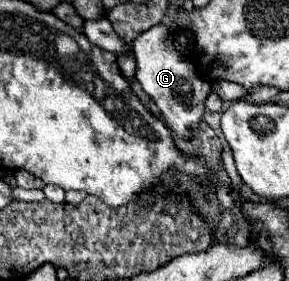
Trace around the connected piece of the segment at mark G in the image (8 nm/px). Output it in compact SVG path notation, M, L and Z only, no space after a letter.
M154 25L144 31L132 45L136 57L136 79L142 89L156 101L168 129L190 141L204 117L204 103L210 93L210 83L200 75L196 65L182 57L172 45L172 33L164 25Z

